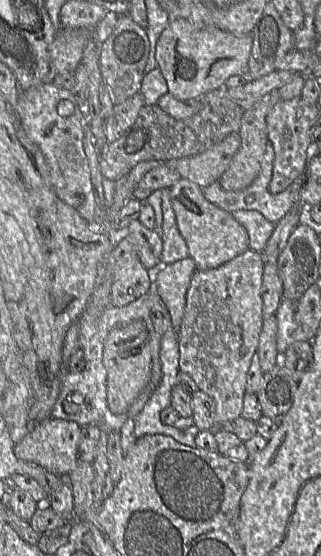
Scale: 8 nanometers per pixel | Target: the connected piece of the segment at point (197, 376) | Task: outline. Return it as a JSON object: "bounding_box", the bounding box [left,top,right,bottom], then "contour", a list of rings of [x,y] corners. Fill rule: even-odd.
{"bounding_box":[178,249,264,430],"contour":[[[248,249],[246,252],[236,256],[221,266],[210,270],[196,270],[192,275],[190,286],[186,293],[185,312],[181,324],[178,329],[179,343],[179,369],[190,376],[195,382],[197,388],[209,395],[215,403],[215,430],[222,430],[223,425],[230,421],[241,417],[243,409],[243,400],[246,394],[247,374],[252,363],[253,356],[256,353],[259,343],[259,336],[263,326],[263,299],[262,299],[262,279],[264,269],[264,258],[260,252]]]}

